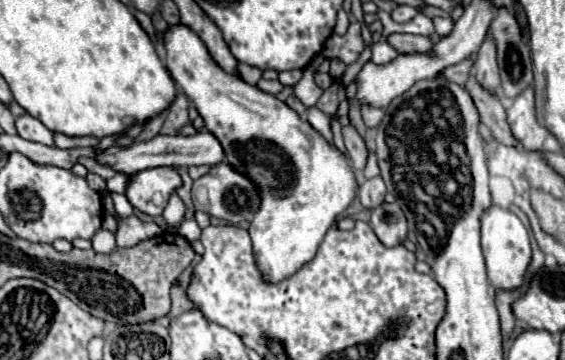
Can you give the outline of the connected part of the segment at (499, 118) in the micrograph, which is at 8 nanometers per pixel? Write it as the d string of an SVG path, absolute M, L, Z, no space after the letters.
M469 75L469 79L465 81L463 87L469 91L469 95L479 111L481 121L487 125L487 129L493 133L493 137L505 145L515 145L515 137L511 135L509 123L505 119L505 109L499 103L499 99L491 91L485 91L485 87L481 87L473 75Z

